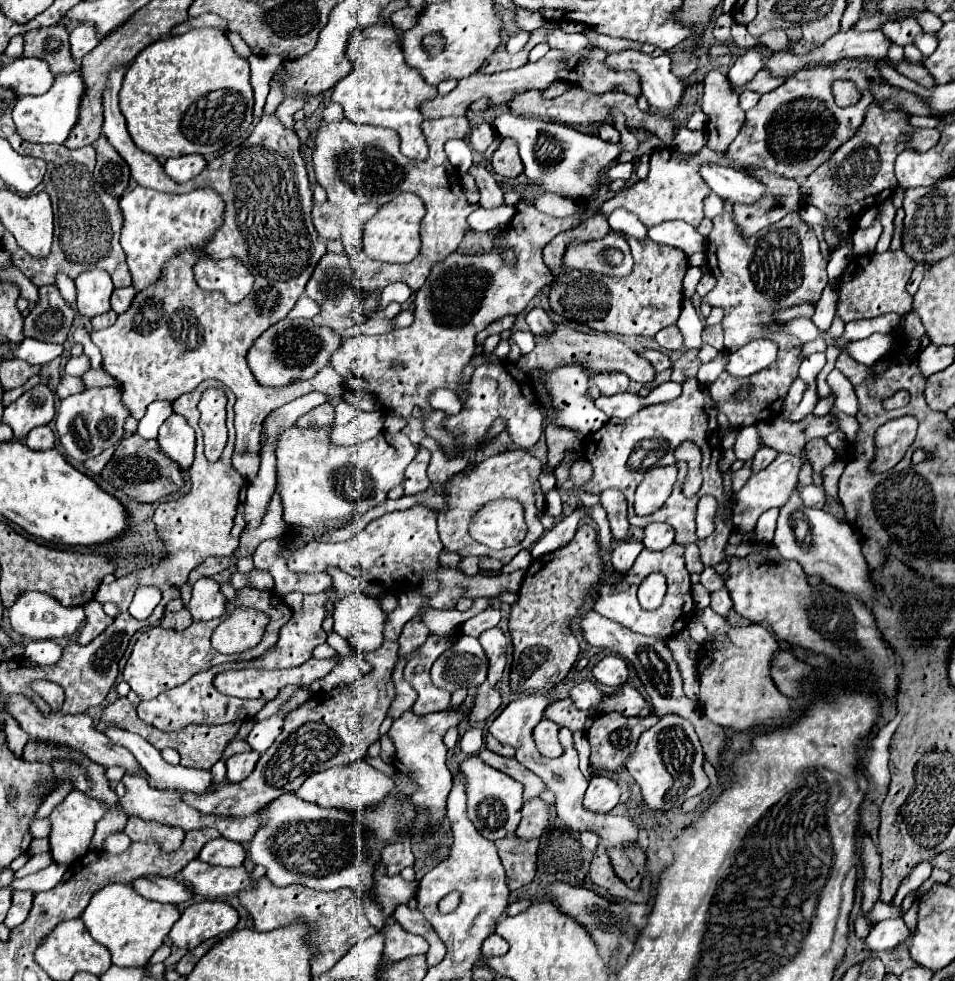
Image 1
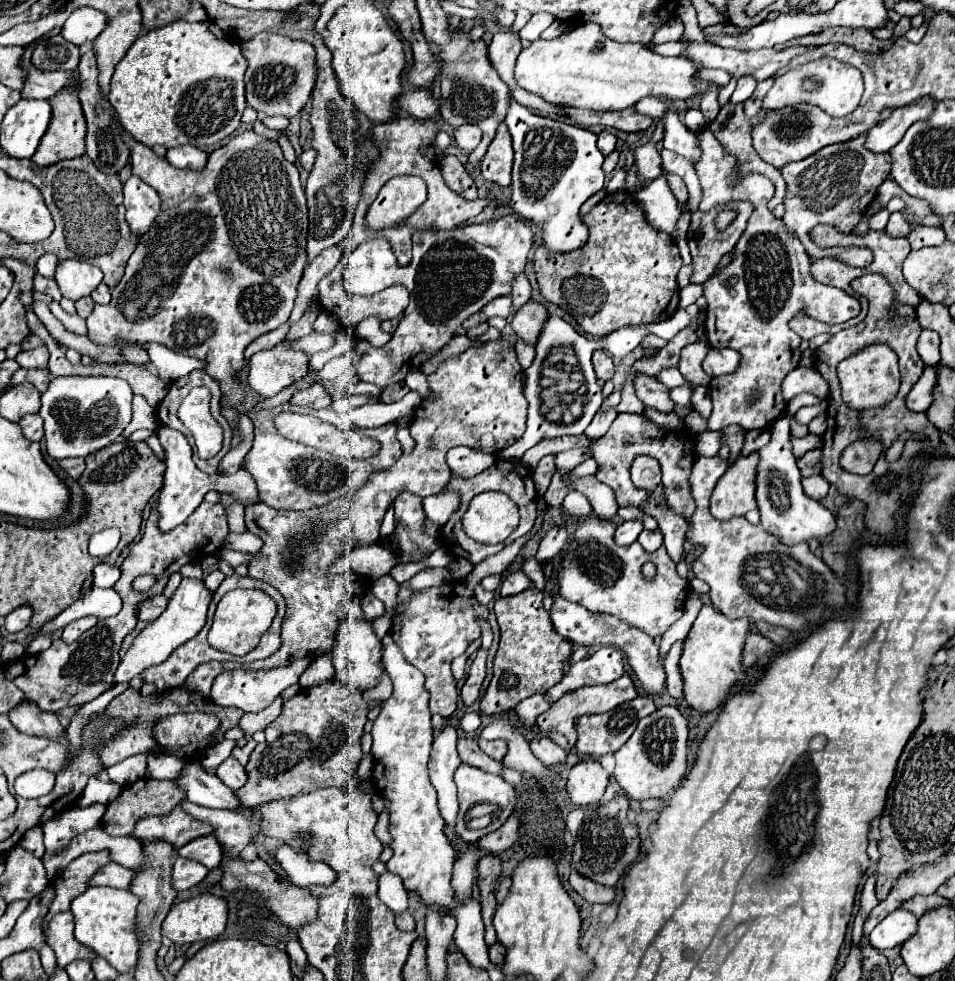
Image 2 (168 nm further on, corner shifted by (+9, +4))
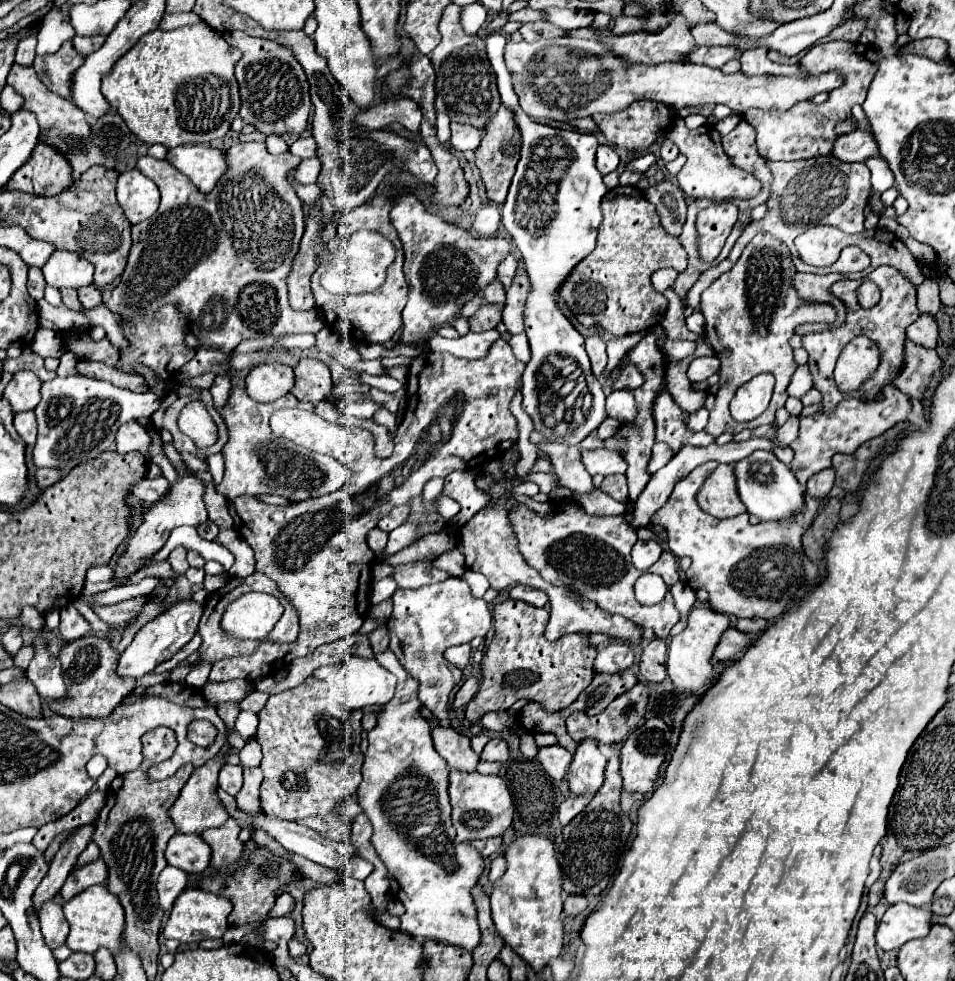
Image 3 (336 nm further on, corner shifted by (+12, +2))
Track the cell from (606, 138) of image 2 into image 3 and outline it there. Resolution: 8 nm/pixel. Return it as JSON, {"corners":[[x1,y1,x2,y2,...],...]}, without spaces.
{"corners":[[600,145,598,151,596,151,596,167,602,175,610,173,610,171,616,171,620,159,616,155,616,151,610,147,610,145]]}

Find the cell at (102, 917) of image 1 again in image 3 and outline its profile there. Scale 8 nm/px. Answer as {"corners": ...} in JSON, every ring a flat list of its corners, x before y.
{"corners":[[94,885,86,891,78,893,70,901,64,903,64,915,70,923,70,933,66,945,72,951,96,953,100,947,106,947,112,955,122,949,122,933,124,933,124,909,114,893,108,891,106,885]]}

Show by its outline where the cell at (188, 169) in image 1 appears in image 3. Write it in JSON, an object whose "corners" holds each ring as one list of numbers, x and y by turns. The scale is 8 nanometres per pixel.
{"corners":[[180,145,168,151,166,157,178,171,182,171,190,181,194,181,200,191,208,193,216,181,220,179,220,173,226,169,224,151,212,149,210,145]]}

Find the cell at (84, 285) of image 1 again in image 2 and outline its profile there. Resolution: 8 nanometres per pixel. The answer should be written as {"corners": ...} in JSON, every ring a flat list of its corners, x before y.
{"corners":[[69,259,57,263,55,283,59,285,63,297,71,301,87,297,101,283,101,279,103,279,103,271,85,261]]}

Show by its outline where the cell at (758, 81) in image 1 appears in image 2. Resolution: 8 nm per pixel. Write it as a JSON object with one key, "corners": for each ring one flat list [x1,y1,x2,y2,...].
{"corners":[[715,85,715,87,711,87,707,93,703,93,701,95,701,113,703,113,703,117,705,117,705,121,713,121,715,119,715,115,717,115,717,111,719,111,719,103,717,103,717,93,719,93,719,85]]}

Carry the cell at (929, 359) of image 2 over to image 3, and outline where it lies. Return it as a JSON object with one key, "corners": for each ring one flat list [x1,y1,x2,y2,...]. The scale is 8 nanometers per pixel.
{"corners":[[920,315,918,321,914,321,908,331,906,331,906,337,920,345,920,347,926,347,926,349,934,349,936,347,936,341,938,341,938,325,934,321,934,317,930,315]]}

